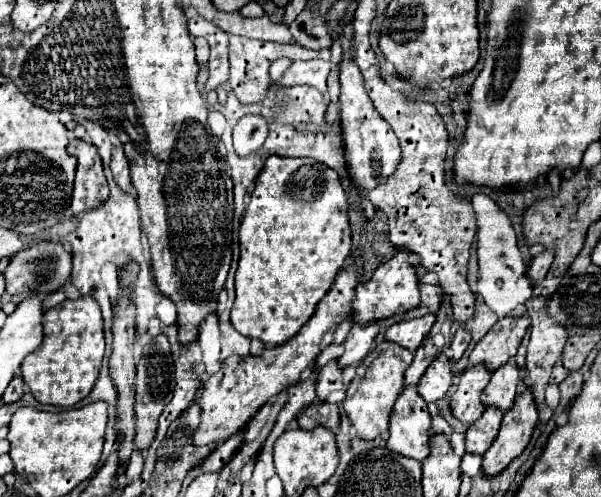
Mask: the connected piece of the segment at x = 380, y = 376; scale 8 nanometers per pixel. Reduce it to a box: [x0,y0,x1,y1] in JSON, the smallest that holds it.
[342,342,414,440]

